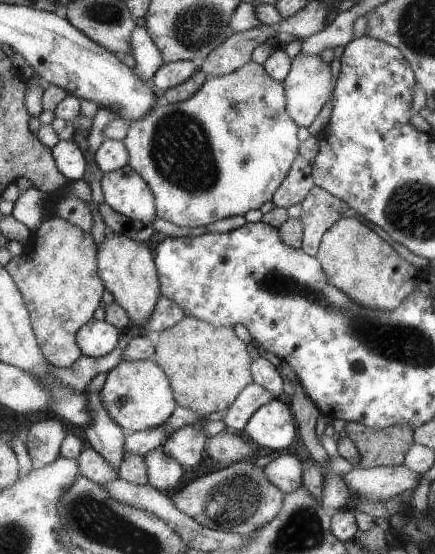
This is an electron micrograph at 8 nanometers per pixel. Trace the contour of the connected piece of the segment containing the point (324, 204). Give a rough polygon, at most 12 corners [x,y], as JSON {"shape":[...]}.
{"shape":[[313,185],[301,200],[302,245],[314,256],[343,217],[364,221],[341,199]]}

